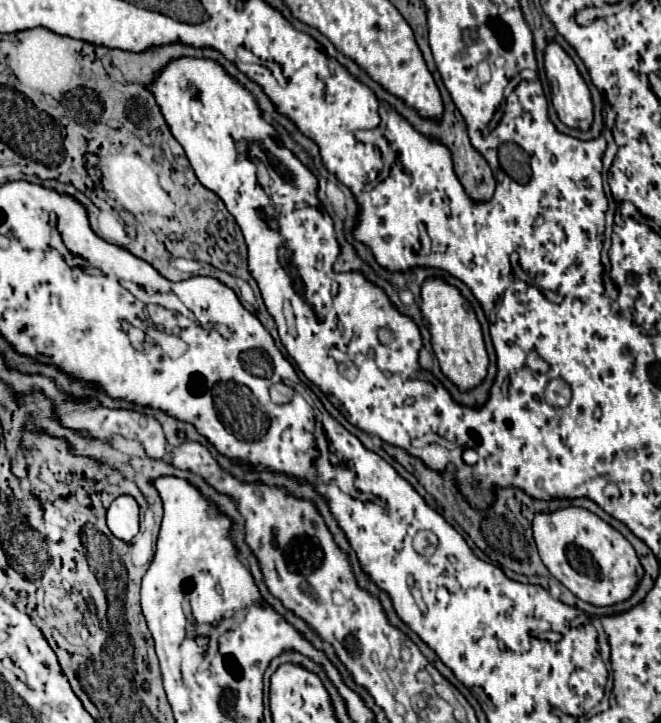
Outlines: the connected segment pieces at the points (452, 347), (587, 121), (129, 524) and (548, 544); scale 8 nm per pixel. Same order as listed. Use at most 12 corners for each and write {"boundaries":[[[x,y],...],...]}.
{"boundaries":[[[425,280],[421,312],[441,372],[461,392],[485,380],[481,326],[457,288]],[[551,42],[545,72],[559,120],[593,124],[591,92],[567,52]],[[119,496],[107,510],[109,530],[129,542],[139,532],[139,508]],[[585,508],[537,514],[551,576],[593,606],[629,600],[633,546]]]}

